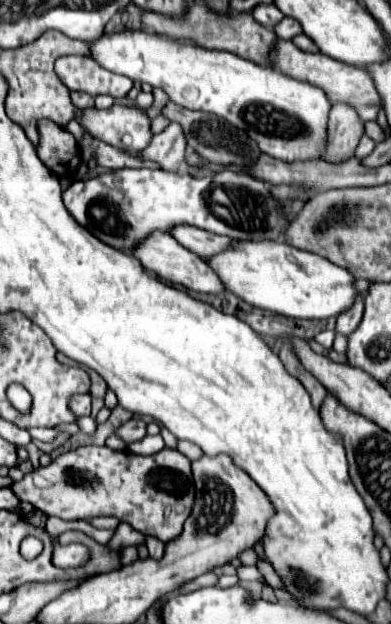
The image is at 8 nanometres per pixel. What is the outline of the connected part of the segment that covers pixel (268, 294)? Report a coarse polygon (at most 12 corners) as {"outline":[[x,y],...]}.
{"outline":[[280,242],[206,262],[232,294],[326,320],[360,294],[352,272]]}

